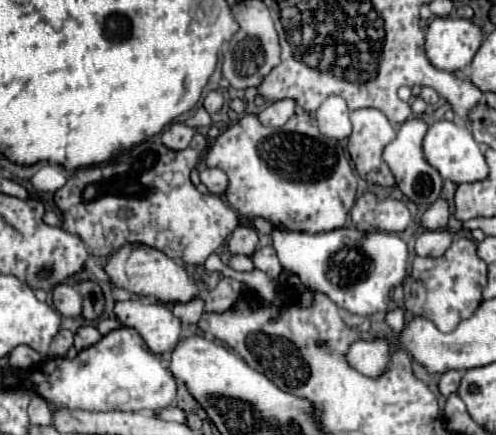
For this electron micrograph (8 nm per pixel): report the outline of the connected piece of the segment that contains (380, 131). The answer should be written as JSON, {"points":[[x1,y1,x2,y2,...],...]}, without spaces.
{"points":[[356,109,356,111,352,111,350,119,352,119,352,135,348,137,348,151,350,151,350,157,356,165,358,175,362,179,366,179,368,183,382,185,382,187,394,187,396,185,394,175,390,173,388,165,384,163,382,151,396,137,396,129,386,119,386,115,378,109]]}

